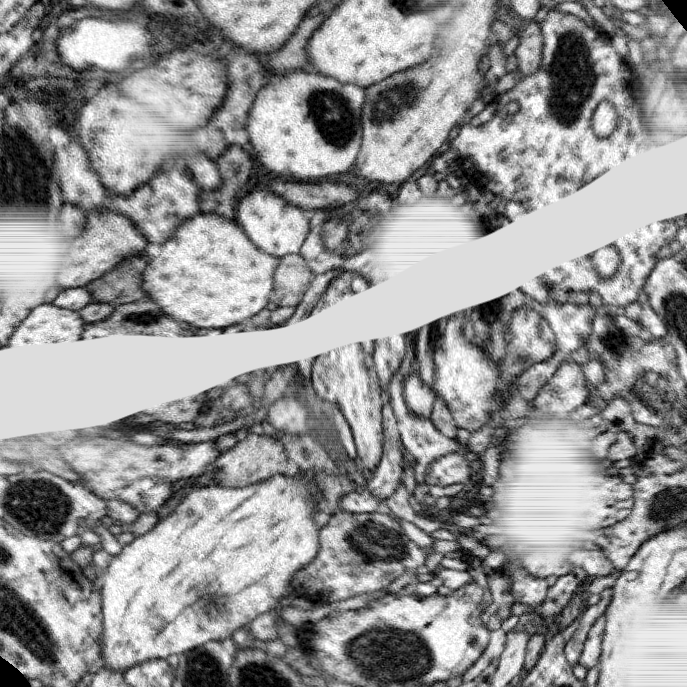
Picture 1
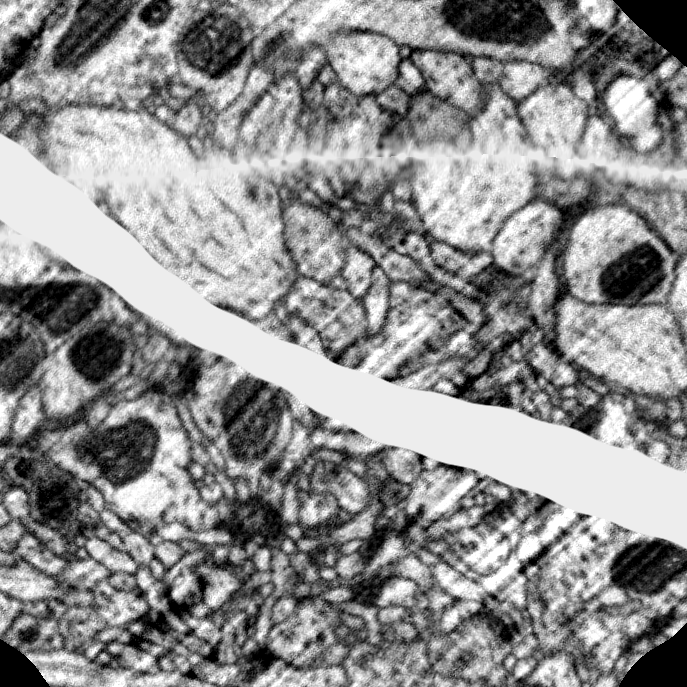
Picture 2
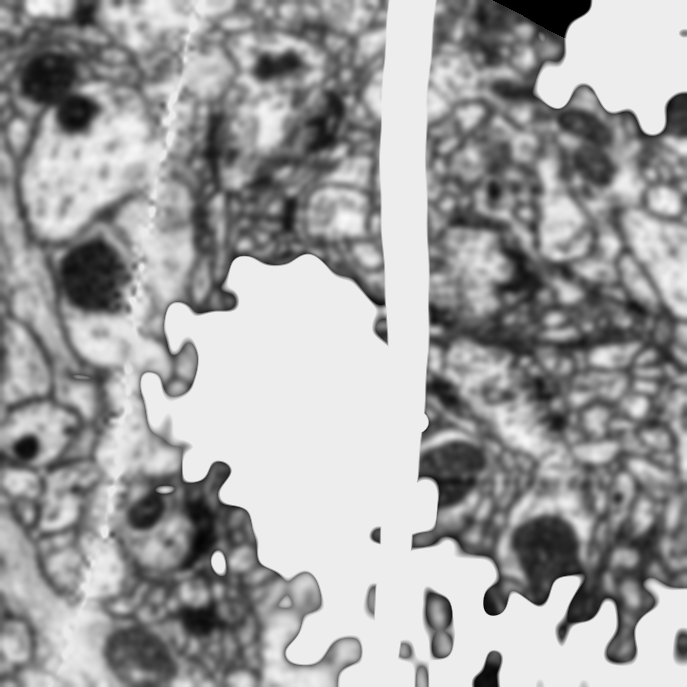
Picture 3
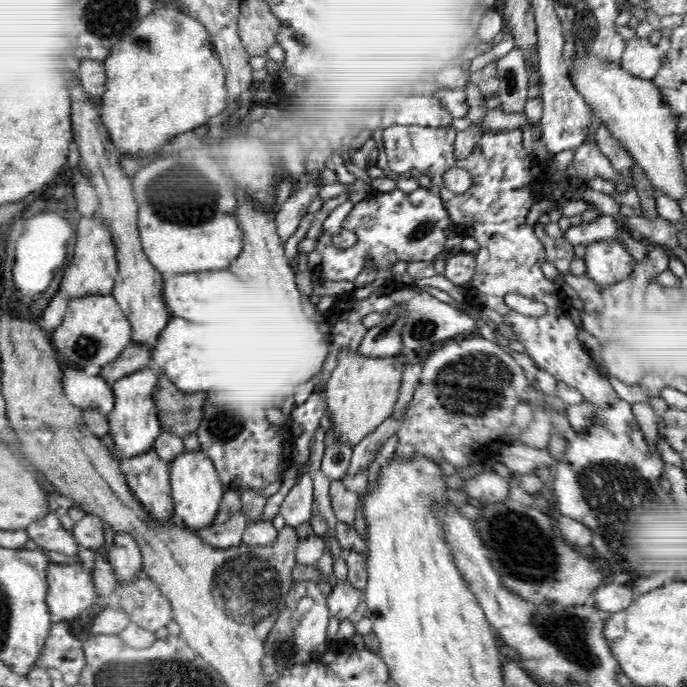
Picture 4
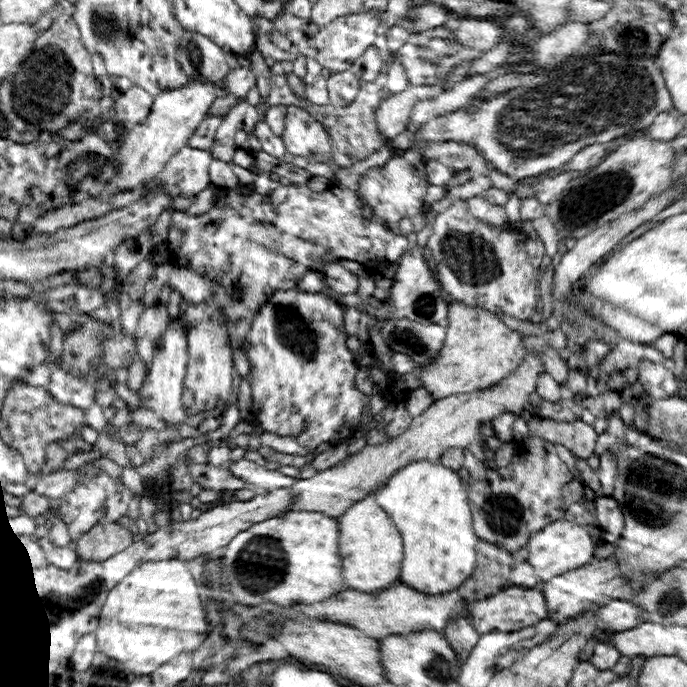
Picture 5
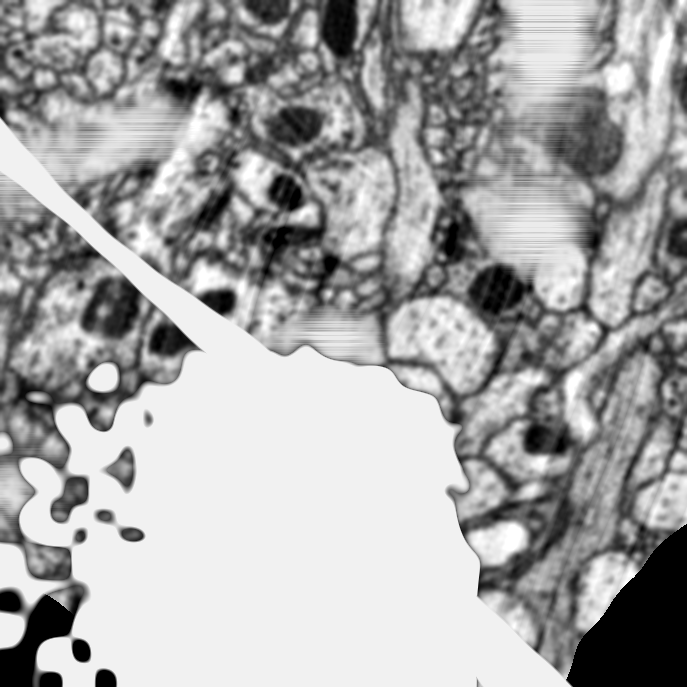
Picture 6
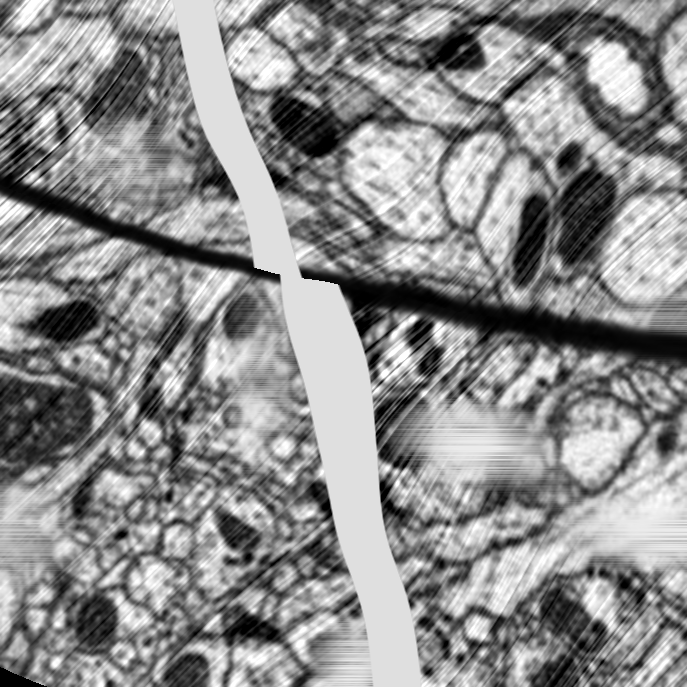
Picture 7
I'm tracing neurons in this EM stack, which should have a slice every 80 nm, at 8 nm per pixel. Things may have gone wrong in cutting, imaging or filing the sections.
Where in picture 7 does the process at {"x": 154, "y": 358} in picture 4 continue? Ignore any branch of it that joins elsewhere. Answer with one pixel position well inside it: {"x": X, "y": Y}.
{"x": 398, "y": 188}

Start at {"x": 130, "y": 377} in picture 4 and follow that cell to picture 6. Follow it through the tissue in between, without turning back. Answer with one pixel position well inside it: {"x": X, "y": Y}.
{"x": 579, "y": 332}

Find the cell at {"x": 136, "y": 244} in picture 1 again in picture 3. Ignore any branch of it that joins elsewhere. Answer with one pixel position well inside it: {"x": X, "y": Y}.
{"x": 61, "y": 562}

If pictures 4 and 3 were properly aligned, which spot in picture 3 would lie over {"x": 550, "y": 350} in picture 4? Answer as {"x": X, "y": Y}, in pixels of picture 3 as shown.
{"x": 519, "y": 430}

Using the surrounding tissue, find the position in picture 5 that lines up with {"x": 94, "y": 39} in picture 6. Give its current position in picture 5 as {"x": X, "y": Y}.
{"x": 350, "y": 61}

